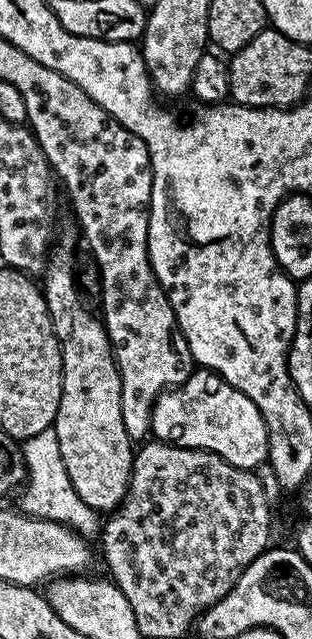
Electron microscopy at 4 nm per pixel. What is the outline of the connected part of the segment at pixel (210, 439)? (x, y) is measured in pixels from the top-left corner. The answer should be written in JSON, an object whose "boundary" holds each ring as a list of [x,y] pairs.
{"boundary":[[[195,370],[183,384],[176,388],[167,388],[159,394],[152,410],[150,431],[153,439],[164,444],[175,444],[181,448],[203,448],[220,454],[237,468],[254,470],[257,469],[257,464],[265,465],[268,460],[268,430],[260,410],[256,410],[252,398],[233,388],[217,372],[209,370]]]}

